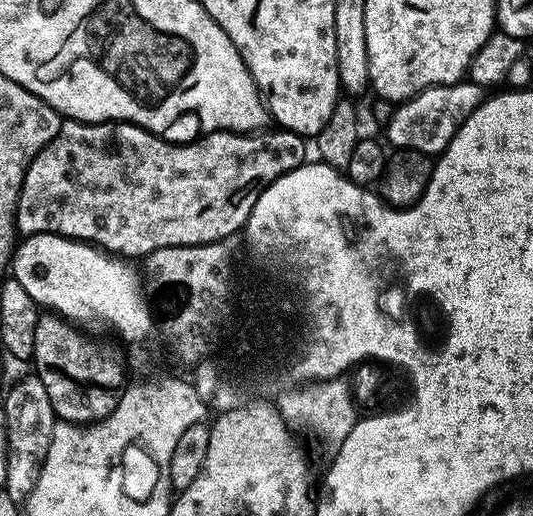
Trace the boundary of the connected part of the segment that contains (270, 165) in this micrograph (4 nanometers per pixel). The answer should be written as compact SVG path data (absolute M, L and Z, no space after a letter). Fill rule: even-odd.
M63 120L60 131L54 140L47 143L40 152L32 159L28 171L24 175L24 183L18 200L18 231L19 234L29 235L31 233L55 233L61 237L69 237L76 241L93 243L101 247L111 255L117 255L122 259L145 259L149 253L157 249L167 249L176 245L212 245L225 242L225 237L230 237L234 232L245 226L252 207L256 207L256 199L265 189L280 175L292 171L296 167L307 164L306 157L307 138L298 133L289 133L287 129L279 128L278 133L271 131L259 131L256 133L224 133L221 131L210 131L199 141L190 141L187 145L173 145L165 141L165 136L150 133L138 125L129 125L127 121L100 121L91 123L88 121Z

